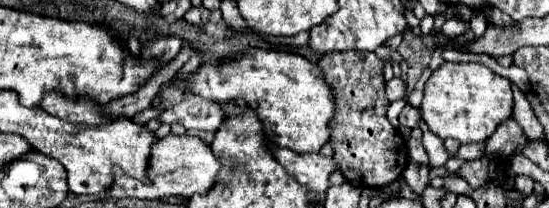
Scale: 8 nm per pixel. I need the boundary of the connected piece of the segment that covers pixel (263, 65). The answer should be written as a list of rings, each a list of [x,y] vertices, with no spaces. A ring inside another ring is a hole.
[[[255,49],[251,57],[201,67],[185,79],[185,85],[191,87],[193,93],[217,103],[245,99],[259,115],[267,139],[295,153],[319,153],[331,137],[329,123],[335,117],[333,91],[325,83],[323,71],[301,55]]]

